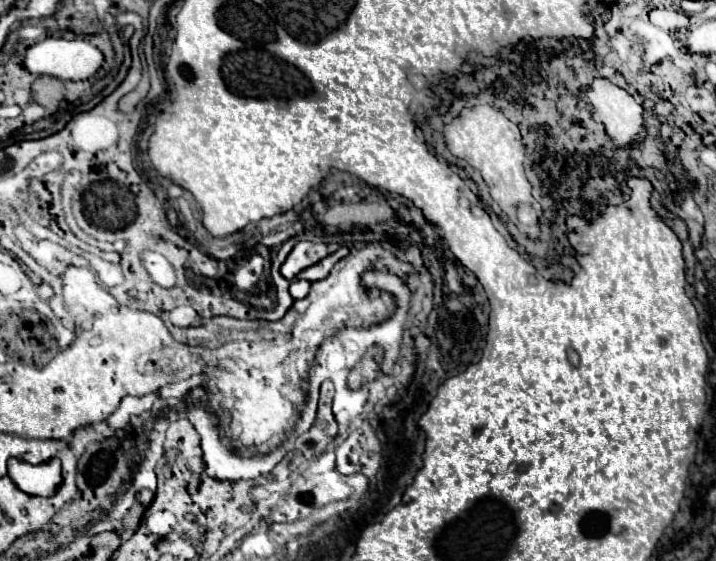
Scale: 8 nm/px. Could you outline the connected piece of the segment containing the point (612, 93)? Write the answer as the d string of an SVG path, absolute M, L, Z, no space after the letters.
M595 78L589 86L581 86L581 96L575 96L575 108L591 112L591 120L603 124L605 134L613 140L615 148L627 148L645 142L647 128L643 122L643 106L621 86L607 78Z

